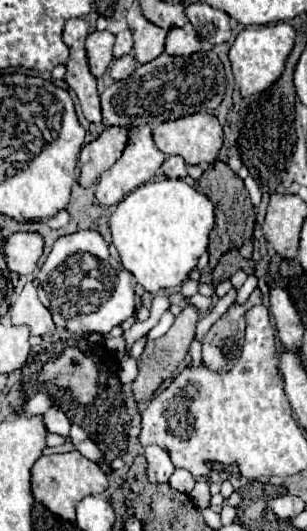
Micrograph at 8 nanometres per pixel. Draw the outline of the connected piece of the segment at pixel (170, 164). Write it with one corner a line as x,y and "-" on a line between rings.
167,156
167,160
161,166
161,174
169,178
185,178
187,176
187,164
181,156

